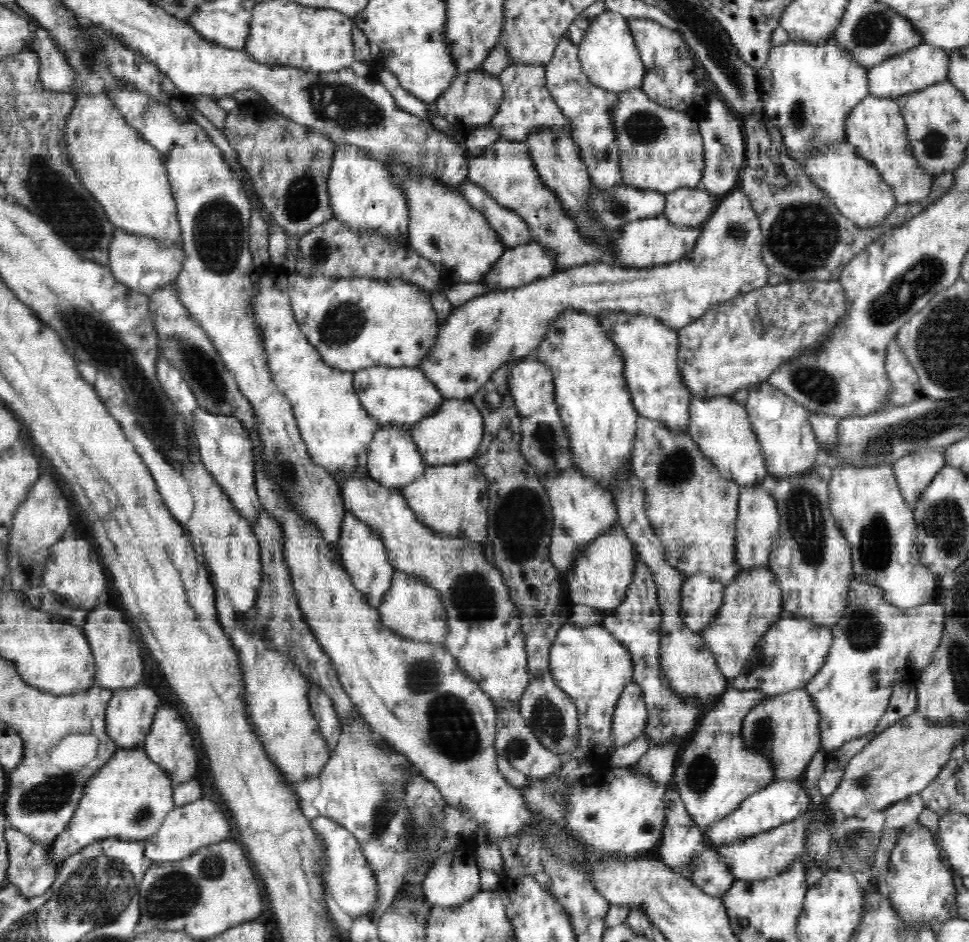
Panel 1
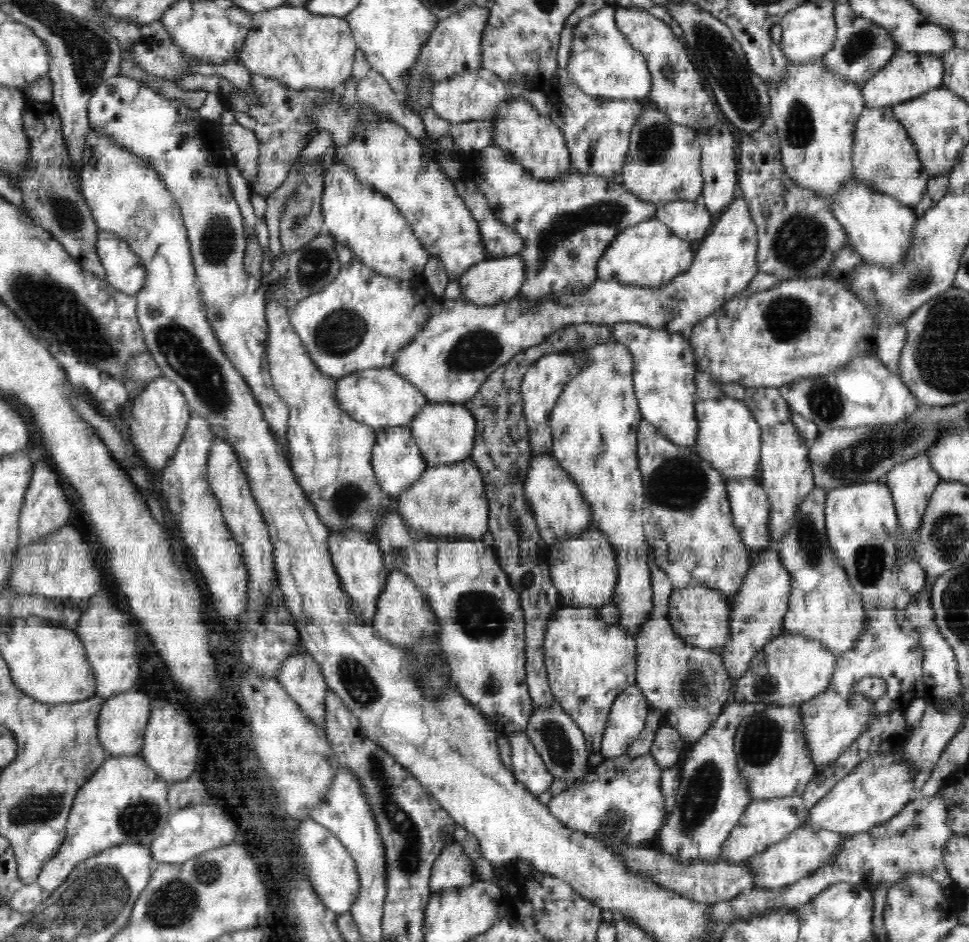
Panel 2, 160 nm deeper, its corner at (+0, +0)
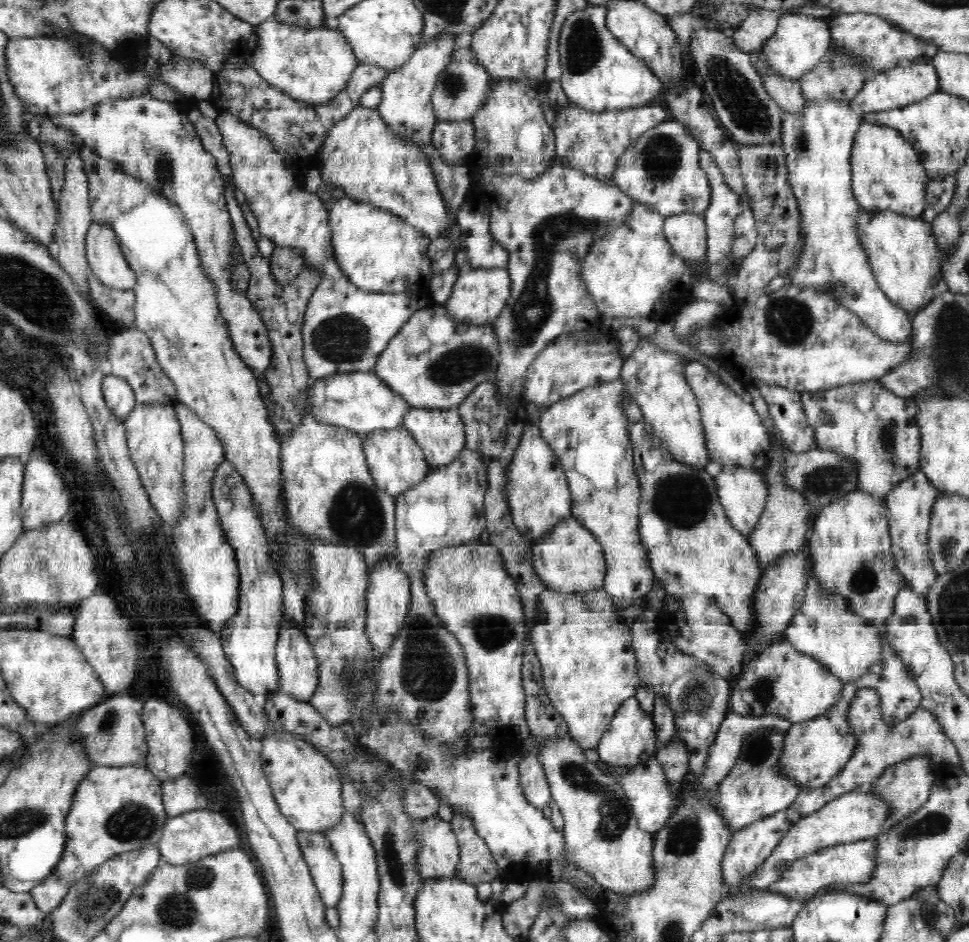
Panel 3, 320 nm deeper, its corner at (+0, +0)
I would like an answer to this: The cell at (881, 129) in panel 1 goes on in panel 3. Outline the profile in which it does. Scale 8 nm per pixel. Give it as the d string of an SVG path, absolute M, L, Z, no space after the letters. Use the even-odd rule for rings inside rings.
M876 121L861 124L851 152L851 167L851 189L859 209L888 208L912 217L920 217L924 212L925 188L932 178L920 164L915 148L898 129Z

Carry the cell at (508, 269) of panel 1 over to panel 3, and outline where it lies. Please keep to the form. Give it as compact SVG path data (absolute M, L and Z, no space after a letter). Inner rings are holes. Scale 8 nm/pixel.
M506 267L492 269L471 269L460 270L457 282L452 290L452 296L442 305L446 305L452 317L466 323L485 324L494 322L503 311L510 299L512 290L511 275Z

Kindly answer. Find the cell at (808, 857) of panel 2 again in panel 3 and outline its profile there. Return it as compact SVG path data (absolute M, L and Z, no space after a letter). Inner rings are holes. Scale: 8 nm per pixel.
M871 837L847 844L826 846L824 849L813 851L812 853L802 855L801 857L796 857L787 865L784 872L780 874L780 877L766 889L770 892L787 896L792 900L796 900L797 897L800 897L800 899L807 899L808 901L811 901L820 895L820 891L818 891L818 889L824 888L825 885L840 884L841 881L848 881L848 883L851 883L852 881L868 881L869 874L872 873L873 870L873 860L875 859L877 844L878 841L876 841L876 838Z

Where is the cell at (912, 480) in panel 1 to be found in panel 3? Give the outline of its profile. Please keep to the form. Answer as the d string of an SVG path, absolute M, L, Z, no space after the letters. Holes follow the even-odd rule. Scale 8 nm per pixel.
M916 469L908 477L898 481L889 490L888 495L885 504L888 508L891 552L897 564L897 570L906 577L906 588L926 595L938 576L929 560L928 530L933 505L940 496L939 492L928 480L926 473L922 469Z

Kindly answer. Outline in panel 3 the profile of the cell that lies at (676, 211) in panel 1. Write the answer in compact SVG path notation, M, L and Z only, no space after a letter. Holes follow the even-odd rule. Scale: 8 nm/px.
M694 212L674 213L672 216L665 217L663 228L672 249L680 257L685 258L693 269L707 260L707 226L704 215Z

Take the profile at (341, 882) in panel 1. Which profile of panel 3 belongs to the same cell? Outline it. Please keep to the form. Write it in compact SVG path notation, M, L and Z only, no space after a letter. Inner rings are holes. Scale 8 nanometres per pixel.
M318 830L297 831L297 842L325 906L338 906L343 896L343 867L331 842Z

